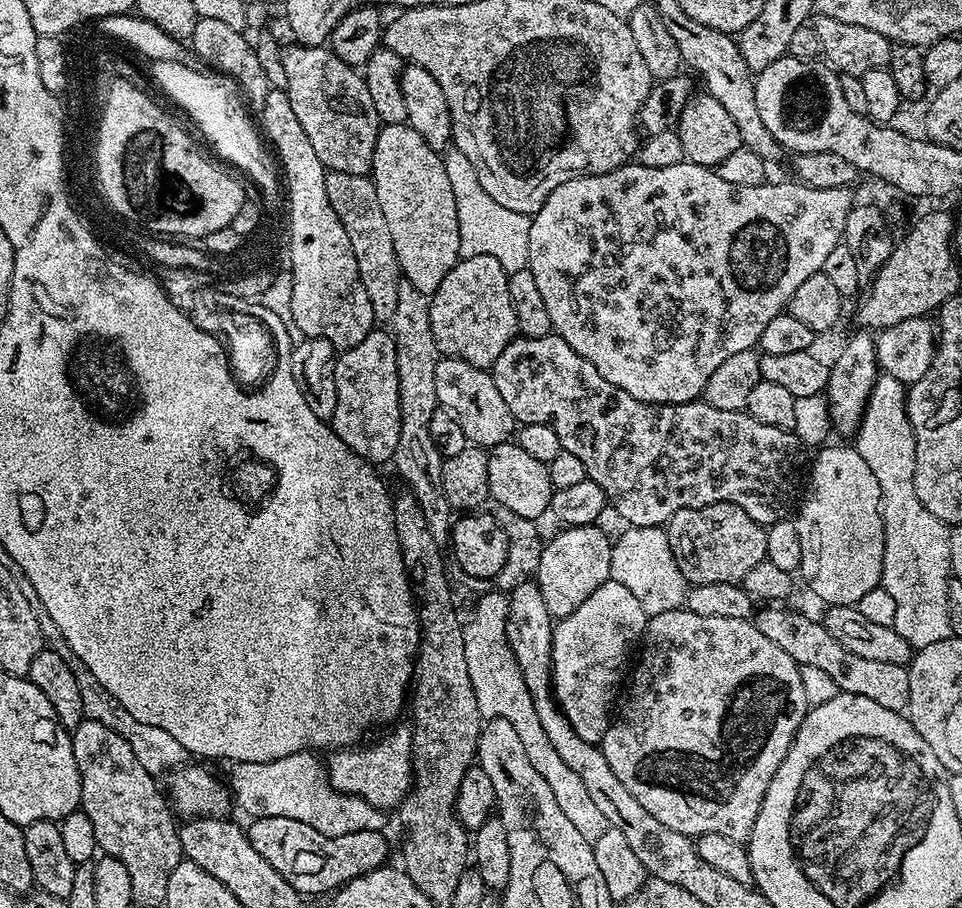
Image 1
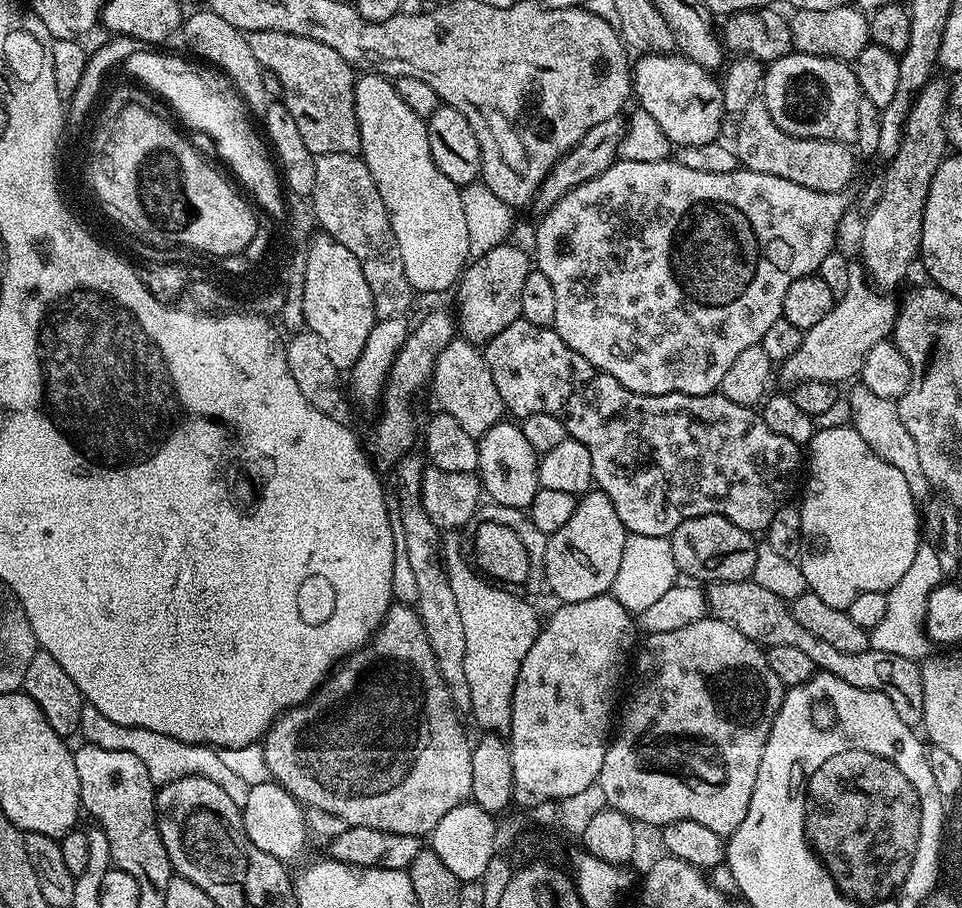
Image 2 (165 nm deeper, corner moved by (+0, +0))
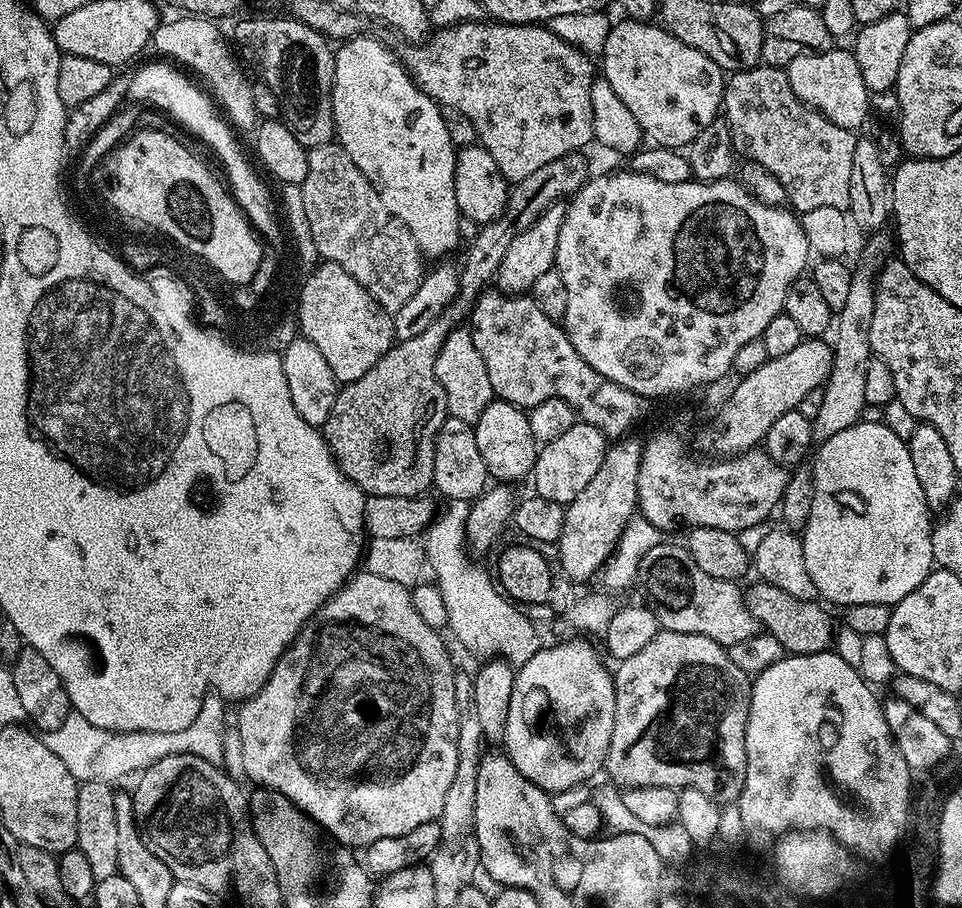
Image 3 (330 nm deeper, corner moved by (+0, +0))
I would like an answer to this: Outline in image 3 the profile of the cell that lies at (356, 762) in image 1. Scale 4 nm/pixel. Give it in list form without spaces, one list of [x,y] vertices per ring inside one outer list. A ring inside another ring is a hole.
[[[357,571],[340,591],[317,607],[316,613],[297,634],[295,642],[280,655],[280,661],[274,666],[262,690],[239,705],[240,713],[236,716],[234,731],[242,742],[245,777],[249,781],[252,779],[253,785],[281,792],[335,843],[352,850],[363,850],[369,844],[378,842],[378,838],[398,838],[398,834],[410,834],[410,830],[422,826],[422,822],[439,821],[450,782],[454,782],[454,770],[458,770],[458,710],[454,702],[454,682],[458,672],[452,669],[452,656],[440,635],[437,629],[422,622],[418,610],[414,610],[409,589],[398,586],[398,582],[378,578],[378,574]]]

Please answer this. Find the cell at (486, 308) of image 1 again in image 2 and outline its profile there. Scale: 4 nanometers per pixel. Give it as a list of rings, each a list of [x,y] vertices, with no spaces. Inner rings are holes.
[[[512,243],[499,244],[494,246],[494,250],[486,250],[482,255],[475,257],[465,267],[455,289],[454,295],[460,313],[457,311],[454,319],[459,335],[474,345],[487,344],[494,338],[494,334],[502,334],[506,326],[521,319],[522,282],[526,282],[530,271],[530,256]]]

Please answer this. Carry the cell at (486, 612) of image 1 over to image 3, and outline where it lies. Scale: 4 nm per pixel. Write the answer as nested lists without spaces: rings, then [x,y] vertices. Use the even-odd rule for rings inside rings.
[[[448,500],[445,505],[424,532],[422,543],[427,567],[431,575],[432,572],[436,575],[434,583],[446,606],[447,627],[452,628],[457,642],[466,651],[479,658],[499,658],[513,666],[525,664],[542,646],[539,630],[524,613],[527,611],[509,600],[489,573],[488,577],[478,565],[472,564],[473,557],[466,538],[466,520],[470,518],[471,503]]]

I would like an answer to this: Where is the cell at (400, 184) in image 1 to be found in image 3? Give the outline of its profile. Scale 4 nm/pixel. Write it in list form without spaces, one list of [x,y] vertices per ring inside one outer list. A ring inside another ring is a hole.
[[[361,34],[352,40],[343,41],[335,49],[336,61],[334,62],[334,82],[332,83],[332,109],[334,110],[334,122],[336,123],[335,139],[341,148],[346,150],[346,154],[350,154],[350,162],[354,162],[354,166],[358,166],[358,170],[362,170],[362,174],[370,182],[370,186],[374,186],[374,190],[378,194],[378,198],[382,198],[382,202],[386,202],[386,210],[390,210],[390,214],[394,214],[400,221],[407,226],[410,234],[414,238],[414,242],[419,246],[421,253],[425,257],[440,256],[436,258],[444,258],[447,252],[452,252],[456,248],[456,243],[461,243],[460,221],[462,219],[458,210],[458,198],[454,198],[454,166],[456,165],[457,149],[452,142],[452,136],[448,132],[448,124],[444,121],[444,114],[441,105],[424,93],[422,89],[412,80],[412,75],[406,71],[403,63],[383,44],[380,40],[375,40],[369,34]]]

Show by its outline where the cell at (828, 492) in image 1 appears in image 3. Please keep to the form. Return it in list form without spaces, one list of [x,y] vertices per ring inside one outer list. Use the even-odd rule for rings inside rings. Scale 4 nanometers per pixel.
[[[861,419],[860,423],[846,430],[838,430],[838,434],[823,441],[815,449],[816,457],[815,452],[811,457],[814,506],[802,529],[802,539],[806,570],[810,570],[810,578],[814,578],[817,593],[821,597],[825,596],[823,599],[829,605],[878,602],[891,606],[906,598],[910,590],[922,586],[922,582],[934,571],[934,516],[926,502],[926,494],[922,494],[922,486],[918,483],[908,441],[894,434],[894,430],[890,430],[884,423],[876,421],[875,424],[868,419]]]

